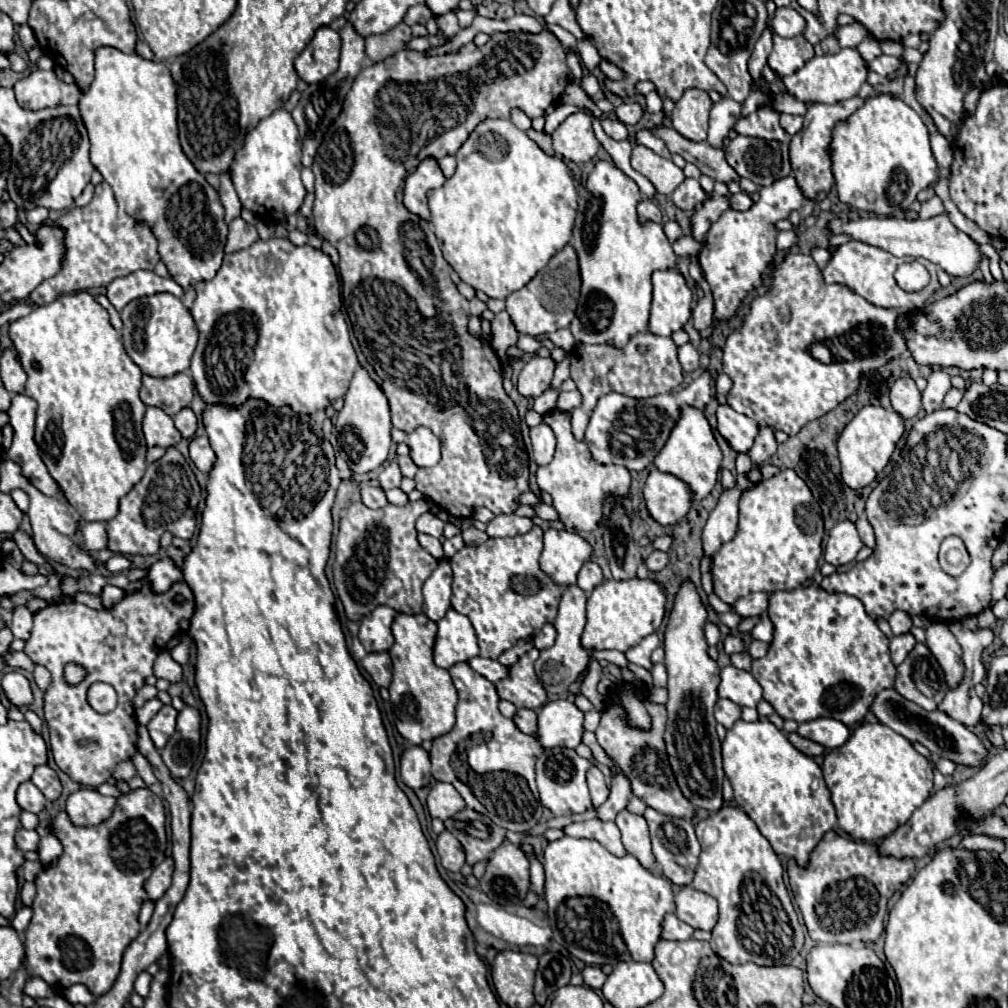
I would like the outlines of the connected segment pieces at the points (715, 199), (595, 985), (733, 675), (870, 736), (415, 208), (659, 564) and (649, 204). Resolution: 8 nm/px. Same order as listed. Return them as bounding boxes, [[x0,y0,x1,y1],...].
[[692,195,730,241],[582,967,606,989],[720,665,762,707],[822,723,934,843],[404,159,446,221],[646,551,668,573],[638,199,662,223]]

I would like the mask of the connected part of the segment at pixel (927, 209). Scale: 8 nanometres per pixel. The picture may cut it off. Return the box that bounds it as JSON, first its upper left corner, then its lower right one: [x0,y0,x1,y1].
[920,197,944,219]

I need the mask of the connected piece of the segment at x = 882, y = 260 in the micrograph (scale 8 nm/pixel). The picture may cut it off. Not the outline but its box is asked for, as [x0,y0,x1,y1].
[824,241,940,315]

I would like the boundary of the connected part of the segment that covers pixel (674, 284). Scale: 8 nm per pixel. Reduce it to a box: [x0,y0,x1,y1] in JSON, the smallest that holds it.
[648,267,692,335]

